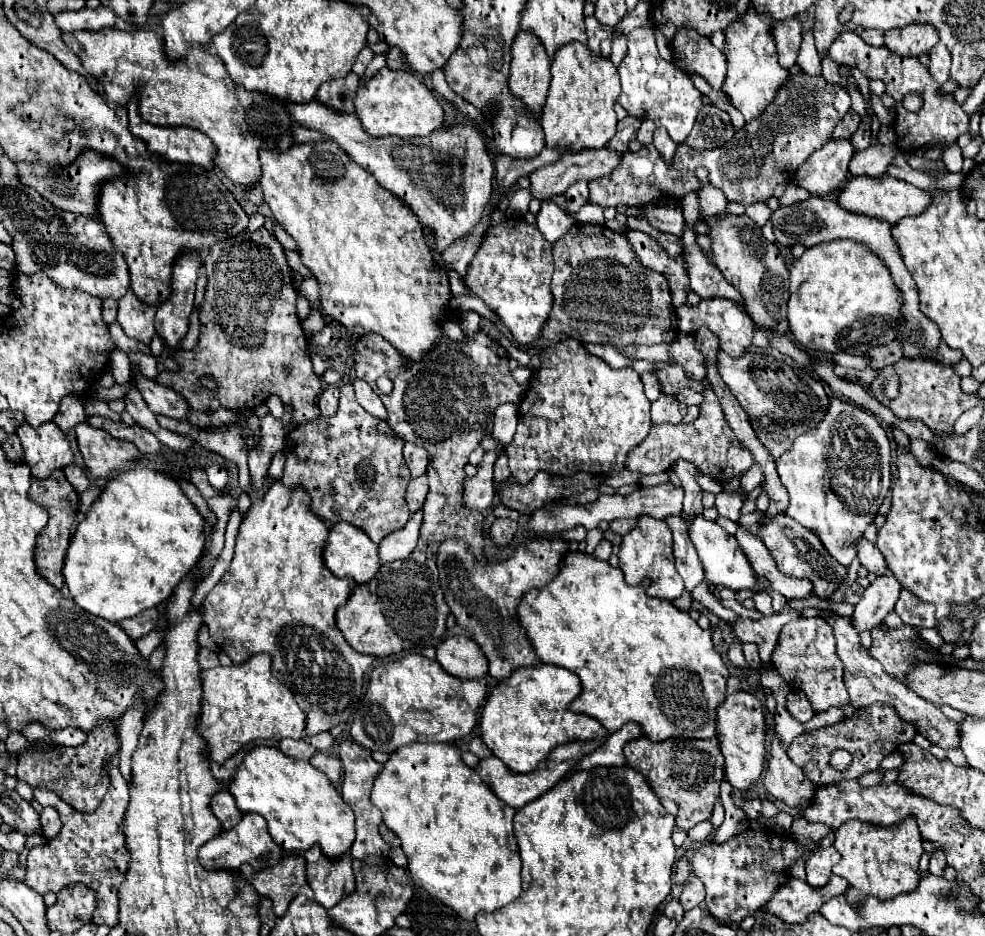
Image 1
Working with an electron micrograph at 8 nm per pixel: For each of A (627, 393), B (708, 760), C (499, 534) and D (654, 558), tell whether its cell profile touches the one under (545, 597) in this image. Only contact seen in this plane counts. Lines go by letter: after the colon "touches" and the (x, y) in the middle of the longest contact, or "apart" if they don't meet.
A: apart
B: touches (678, 737)
C: apart
D: touches (639, 584)

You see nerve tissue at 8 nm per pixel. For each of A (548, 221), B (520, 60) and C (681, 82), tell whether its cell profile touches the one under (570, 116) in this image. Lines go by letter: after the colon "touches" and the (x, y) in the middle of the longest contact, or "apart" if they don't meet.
A: apart
B: touches (548, 87)
C: touches (619, 84)

